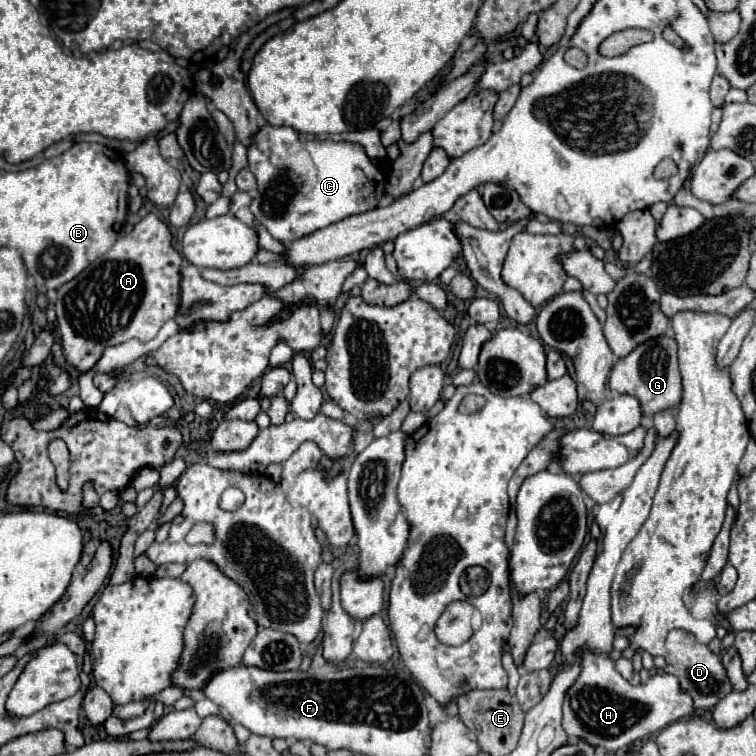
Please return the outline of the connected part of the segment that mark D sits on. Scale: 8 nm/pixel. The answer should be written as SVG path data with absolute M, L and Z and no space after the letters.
M675 630L667 634L665 648L669 654L665 656L667 664L673 666L673 674L679 678L679 686L683 692L687 692L693 698L695 710L707 710L713 708L721 698L725 698L731 692L731 682L727 678L727 672L721 664L721 658L709 650L707 644L701 642L689 642L689 644L675 644Z

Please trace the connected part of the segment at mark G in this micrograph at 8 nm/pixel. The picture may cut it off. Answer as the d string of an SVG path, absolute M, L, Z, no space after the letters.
M661 336L637 346L629 356L617 360L611 376L609 388L619 394L631 394L641 402L643 416L653 416L663 410L677 410L681 402L681 374L677 364L677 342L669 336Z

